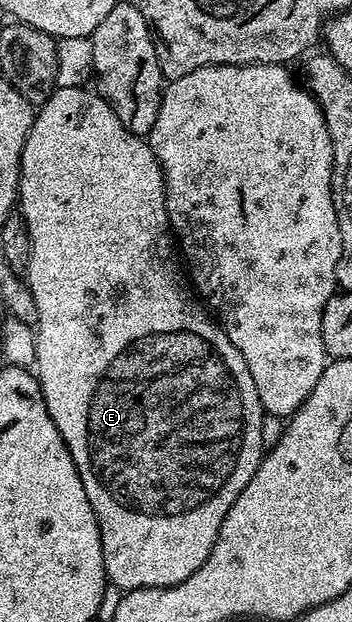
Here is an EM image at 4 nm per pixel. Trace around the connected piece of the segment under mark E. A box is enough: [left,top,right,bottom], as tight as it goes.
[19,86,263,590]

